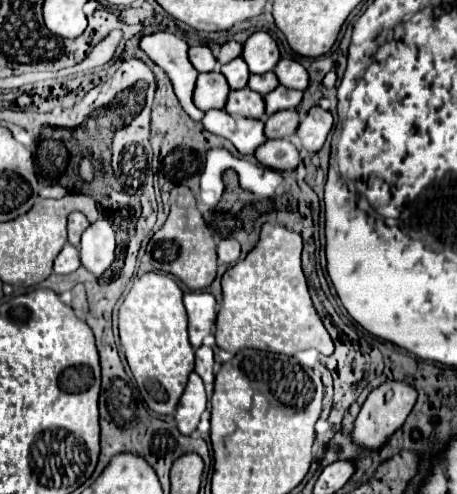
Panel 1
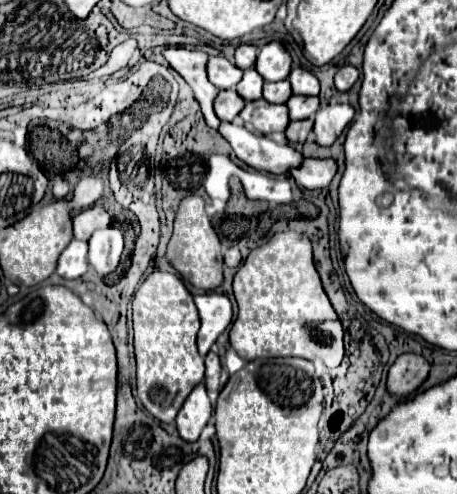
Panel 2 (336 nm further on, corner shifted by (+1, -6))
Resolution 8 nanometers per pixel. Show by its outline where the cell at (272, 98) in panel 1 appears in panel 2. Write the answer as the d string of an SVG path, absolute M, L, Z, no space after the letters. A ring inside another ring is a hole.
M291 96L287 100L287 108L289 108L291 120L305 120L319 108L319 98L317 96Z

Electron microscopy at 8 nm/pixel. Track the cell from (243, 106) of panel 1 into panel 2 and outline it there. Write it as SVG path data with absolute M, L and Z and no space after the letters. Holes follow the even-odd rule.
M259 98L255 102L245 104L245 108L239 114L245 122L253 124L259 132L263 134L273 134L273 132L283 132L289 124L287 116L287 106L281 104L269 104L267 100Z

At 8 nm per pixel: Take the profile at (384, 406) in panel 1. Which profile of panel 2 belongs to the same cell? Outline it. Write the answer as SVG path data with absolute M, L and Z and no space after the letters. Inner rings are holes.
M403 354L389 368L387 376L387 392L405 400L413 394L427 378L429 364L417 354Z

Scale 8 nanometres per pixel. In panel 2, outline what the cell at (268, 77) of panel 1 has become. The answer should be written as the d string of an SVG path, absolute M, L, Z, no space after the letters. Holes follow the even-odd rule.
M289 80L281 82L265 82L263 84L263 98L271 104L285 104L291 96L291 84Z

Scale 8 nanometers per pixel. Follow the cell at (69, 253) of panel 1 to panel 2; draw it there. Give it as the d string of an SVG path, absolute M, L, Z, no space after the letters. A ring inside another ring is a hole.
M73 240L59 256L57 274L71 280L83 276L85 272L87 272L87 242Z

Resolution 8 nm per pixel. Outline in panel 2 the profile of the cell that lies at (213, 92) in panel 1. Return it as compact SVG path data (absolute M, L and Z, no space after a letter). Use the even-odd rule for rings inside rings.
M221 90L215 98L215 114L221 120L231 122L243 110L243 98L235 90Z

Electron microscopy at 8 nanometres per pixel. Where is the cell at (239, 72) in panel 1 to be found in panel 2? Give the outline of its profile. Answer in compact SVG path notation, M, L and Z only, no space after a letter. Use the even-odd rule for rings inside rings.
M251 68L251 70L245 70L245 74L235 90L245 102L251 102L251 100L261 98L261 86L263 86L263 78L257 74L255 68Z

